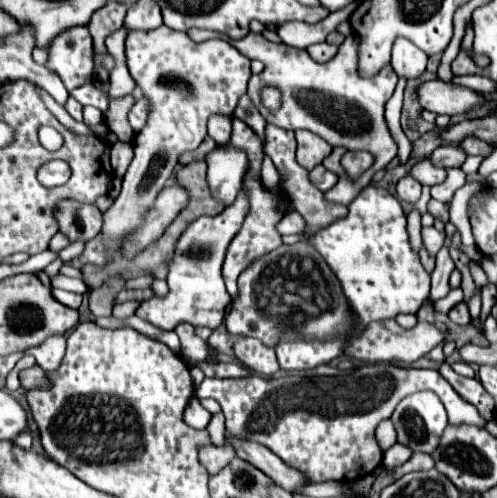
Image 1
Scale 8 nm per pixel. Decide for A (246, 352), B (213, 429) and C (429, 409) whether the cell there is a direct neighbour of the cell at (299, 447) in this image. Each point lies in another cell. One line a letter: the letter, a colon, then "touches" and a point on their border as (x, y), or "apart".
A: touches (268, 375)
B: touches (224, 420)
C: touches (433, 393)

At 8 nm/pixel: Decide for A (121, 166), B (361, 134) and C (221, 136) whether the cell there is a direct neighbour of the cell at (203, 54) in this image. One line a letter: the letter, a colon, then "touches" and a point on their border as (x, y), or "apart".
A: touches (130, 161)
B: touches (238, 50)
C: touches (210, 116)

